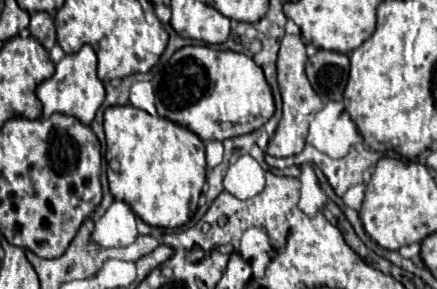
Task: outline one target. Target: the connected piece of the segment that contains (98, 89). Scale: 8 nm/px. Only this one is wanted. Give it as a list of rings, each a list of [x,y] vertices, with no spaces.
[[[84,45],[78,53],[70,53],[60,63],[56,63],[54,75],[42,81],[36,89],[36,95],[44,107],[42,117],[50,117],[52,113],[64,113],[80,119],[84,125],[90,125],[106,95],[104,83],[96,77],[96,65],[98,65],[98,59],[90,45]]]

